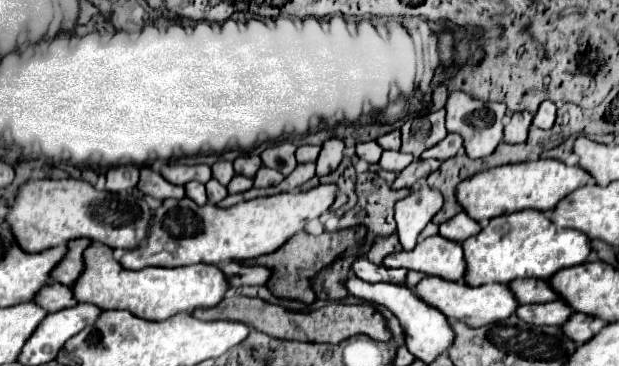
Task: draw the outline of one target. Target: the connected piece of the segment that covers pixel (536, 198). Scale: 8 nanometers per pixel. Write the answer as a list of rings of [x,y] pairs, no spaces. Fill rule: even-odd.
[[[538,159],[530,163],[494,167],[470,179],[464,179],[458,185],[456,197],[464,207],[464,211],[472,215],[472,219],[484,223],[490,221],[492,217],[500,217],[504,213],[516,213],[524,209],[552,211],[558,205],[558,201],[562,201],[568,193],[588,185],[590,181],[592,181],[590,173],[578,165],[566,165],[558,159]]]

